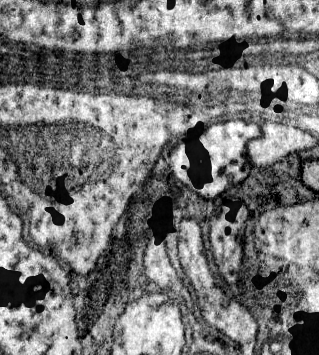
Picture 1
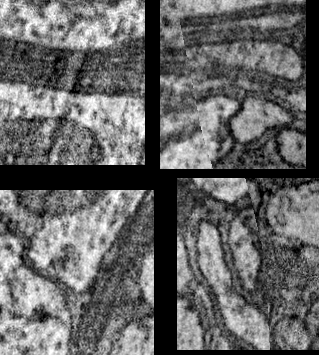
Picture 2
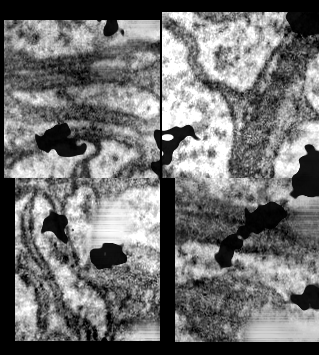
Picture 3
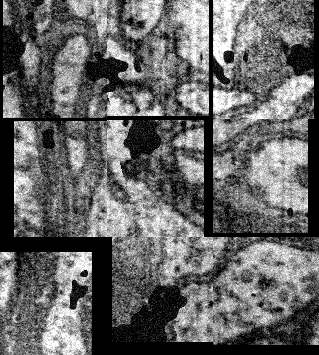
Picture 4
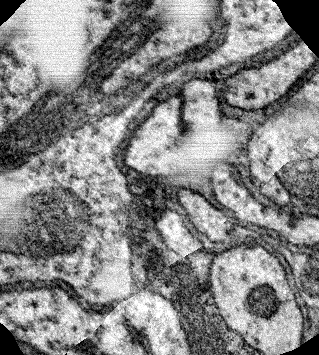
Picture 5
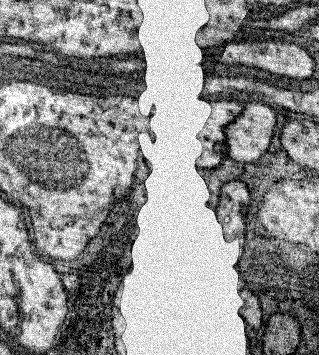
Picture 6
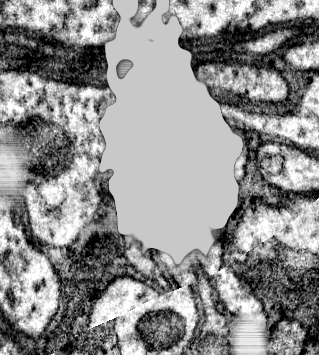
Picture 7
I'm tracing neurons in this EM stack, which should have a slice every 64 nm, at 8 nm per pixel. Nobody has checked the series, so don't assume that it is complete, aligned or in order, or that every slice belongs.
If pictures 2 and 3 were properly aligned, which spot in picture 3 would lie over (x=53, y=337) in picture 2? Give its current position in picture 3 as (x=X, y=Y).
(x=218, y=146)

